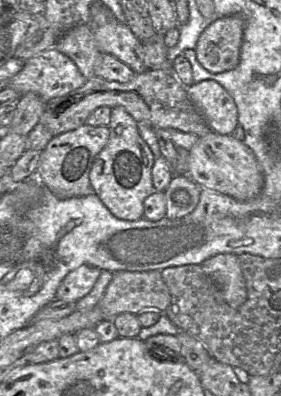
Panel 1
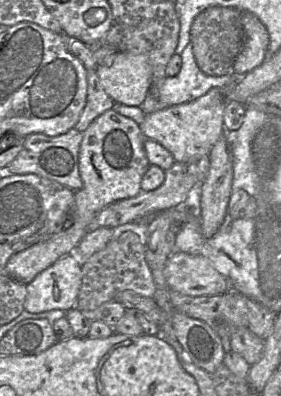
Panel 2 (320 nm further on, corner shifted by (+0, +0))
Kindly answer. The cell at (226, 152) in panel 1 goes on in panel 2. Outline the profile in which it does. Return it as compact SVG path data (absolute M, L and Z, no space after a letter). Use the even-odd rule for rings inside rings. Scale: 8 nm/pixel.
M212 88L206 94L191 102L174 105L145 115L144 121L139 127L145 139L154 140L166 148L172 154L175 162L187 164L191 159L209 155L214 144L224 135L223 114L225 105L226 99L223 96L223 91Z

